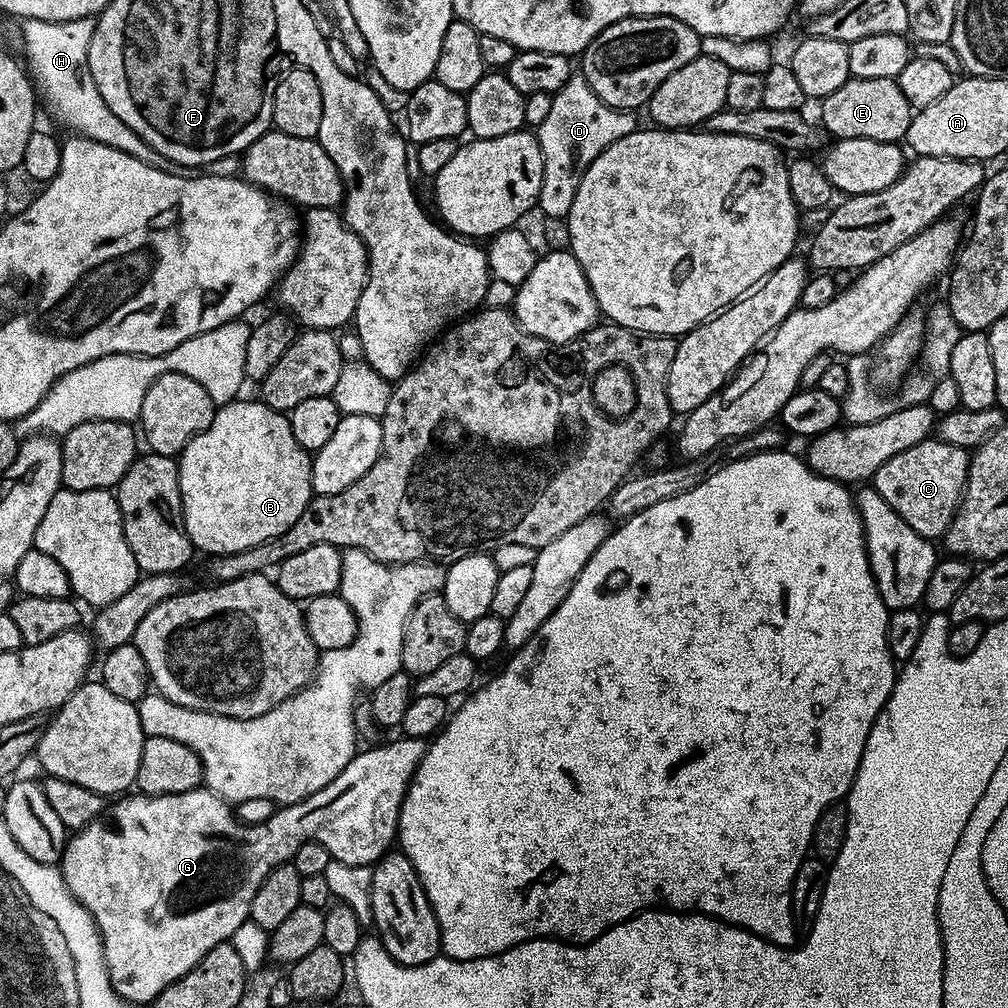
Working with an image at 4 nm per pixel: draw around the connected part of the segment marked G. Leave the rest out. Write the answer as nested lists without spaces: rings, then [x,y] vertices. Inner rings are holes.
[[[404,736],[399,739],[392,740],[389,744],[380,742],[375,746],[368,746],[357,751],[352,761],[346,766],[346,770],[342,770],[342,774],[338,774],[338,778],[334,778],[334,782],[322,786],[322,790],[310,794],[296,804],[285,804],[277,807],[276,813],[270,818],[266,818],[266,822],[258,822],[257,824],[243,824],[241,820],[237,820],[233,805],[222,797],[215,796],[204,786],[194,790],[186,790],[186,794],[166,794],[165,796],[146,796],[143,794],[132,796],[133,794],[128,794],[112,802],[117,802],[117,804],[109,803],[98,818],[94,818],[85,828],[79,829],[73,835],[76,837],[73,840],[71,837],[65,843],[64,856],[60,859],[58,867],[64,875],[64,884],[70,890],[70,894],[94,918],[96,929],[100,931],[100,941],[104,947],[104,965],[108,971],[110,986],[114,986],[114,990],[120,997],[128,1001],[129,1005],[151,1005],[152,1001],[158,998],[158,994],[162,994],[162,990],[166,990],[166,986],[178,982],[178,978],[185,976],[210,950],[214,950],[214,946],[231,941],[233,934],[238,930],[238,926],[249,923],[250,906],[254,902],[254,894],[258,892],[258,886],[262,886],[262,882],[279,864],[289,863],[292,855],[298,850],[298,846],[302,846],[306,842],[316,840],[319,844],[324,844],[326,850],[330,850],[332,859],[340,860],[346,864],[372,866],[375,865],[376,861],[388,855],[398,836],[400,807],[408,792],[408,783],[411,782],[416,767],[420,765],[426,747],[423,739],[414,736]]]

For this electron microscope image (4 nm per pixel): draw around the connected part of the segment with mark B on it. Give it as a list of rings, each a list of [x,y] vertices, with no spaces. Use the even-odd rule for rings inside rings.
[[[237,398],[229,404],[221,404],[216,409],[214,418],[206,430],[202,430],[191,442],[184,447],[184,451],[178,457],[180,466],[180,501],[184,507],[184,528],[192,540],[193,549],[204,551],[204,554],[221,556],[222,554],[234,554],[238,550],[250,550],[250,546],[258,546],[258,542],[266,542],[278,534],[285,532],[294,522],[298,522],[298,514],[306,510],[306,506],[314,495],[312,491],[312,456],[300,445],[298,438],[294,438],[291,419],[285,413],[266,406],[259,398],[244,400]]]

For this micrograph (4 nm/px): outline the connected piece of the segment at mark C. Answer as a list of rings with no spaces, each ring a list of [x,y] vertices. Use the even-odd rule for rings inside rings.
[[[929,438],[918,442],[918,446],[910,446],[910,450],[902,450],[902,454],[894,454],[890,462],[882,462],[870,484],[878,490],[878,494],[882,494],[882,498],[886,498],[886,502],[890,502],[890,506],[896,511],[898,518],[906,522],[906,526],[910,526],[927,540],[936,542],[948,531],[960,508],[960,499],[964,497],[964,487],[968,481],[969,459],[969,449],[950,446],[938,438]]]

